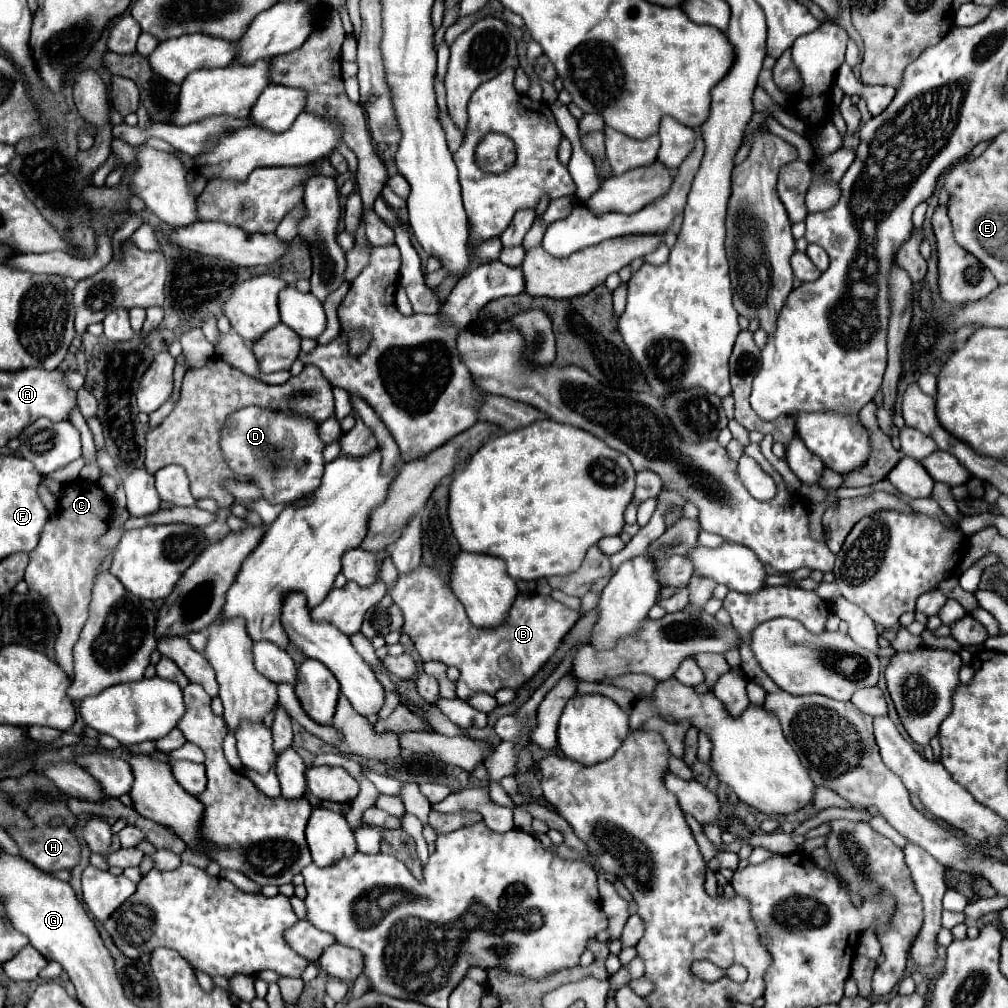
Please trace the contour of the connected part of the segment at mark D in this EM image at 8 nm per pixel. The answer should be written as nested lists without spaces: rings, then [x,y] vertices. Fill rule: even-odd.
[[[245,407],[227,419],[221,431],[221,449],[231,471],[259,485],[263,491],[263,497],[269,503],[289,503],[289,499],[303,499],[311,495],[321,483],[323,465],[325,465],[321,453],[325,445],[319,439],[317,427],[319,425],[315,425],[315,421],[309,421],[307,417],[287,417],[283,413],[273,413],[259,407]]]

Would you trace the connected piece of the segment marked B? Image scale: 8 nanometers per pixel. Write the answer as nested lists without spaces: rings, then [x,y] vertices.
[[[419,563],[415,571],[399,575],[395,585],[389,587],[389,595],[405,615],[403,631],[409,635],[421,661],[441,661],[445,665],[459,667],[461,675],[455,681],[459,699],[467,699],[475,691],[493,695],[501,687],[527,683],[557,651],[565,635],[579,619],[577,611],[565,607],[553,597],[519,593],[505,623],[489,629],[475,627],[443,577],[423,563]]]

